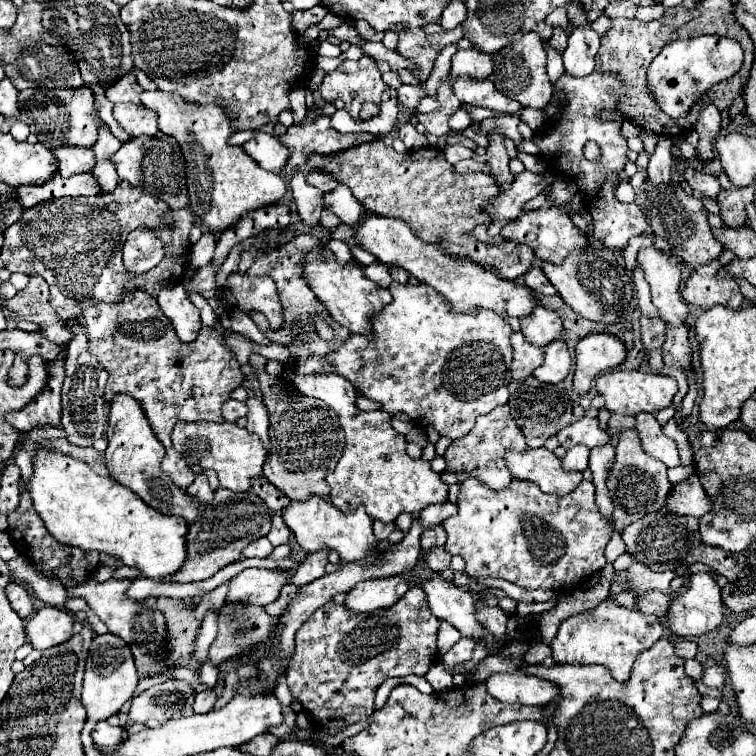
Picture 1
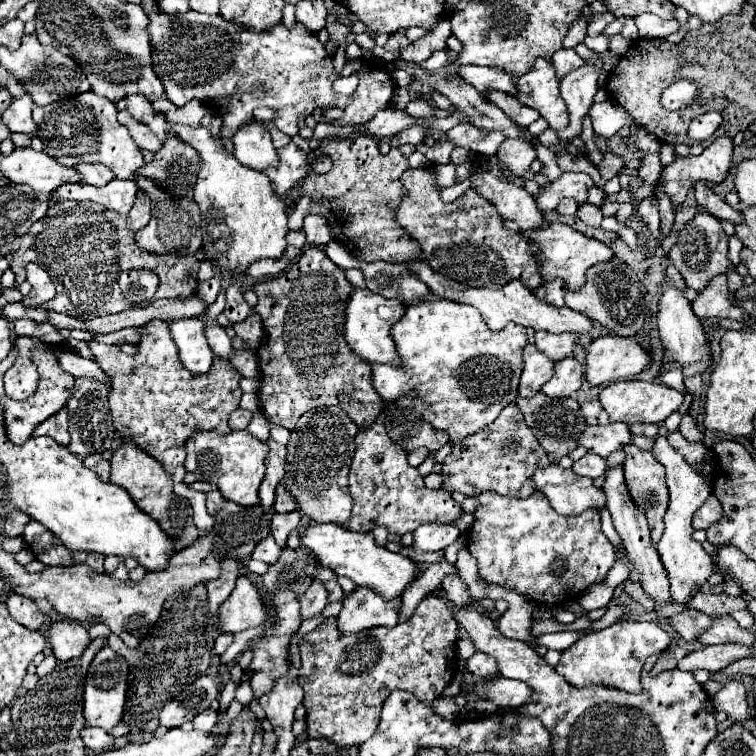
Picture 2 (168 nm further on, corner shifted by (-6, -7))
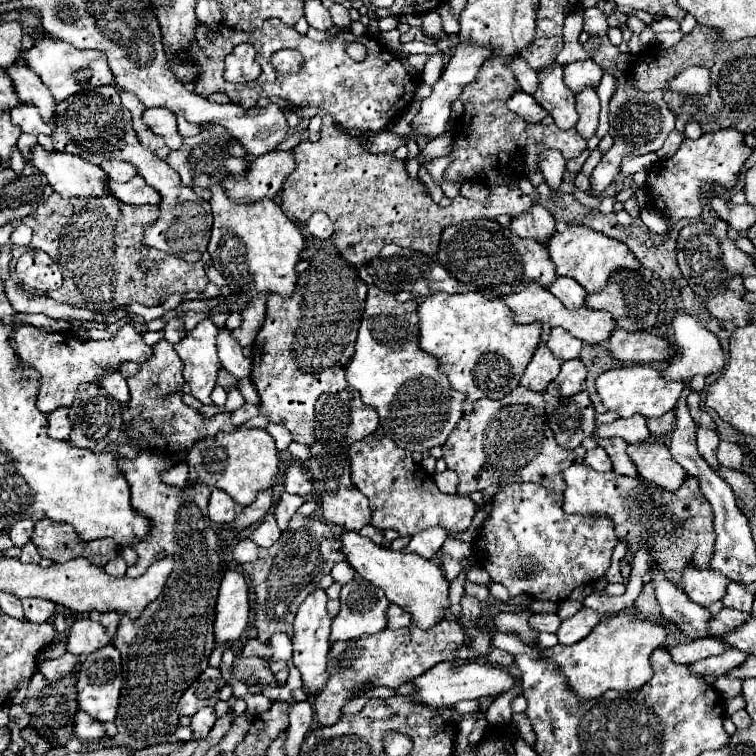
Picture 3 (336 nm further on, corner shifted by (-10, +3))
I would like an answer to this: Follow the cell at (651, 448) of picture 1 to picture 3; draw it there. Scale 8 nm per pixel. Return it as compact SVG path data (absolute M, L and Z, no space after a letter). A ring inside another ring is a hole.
M688 565L684 571L684 591L690 601L702 607L710 607L714 601L720 601L726 593L728 583L730 581L714 569L702 571L696 567L692 569L692 565Z

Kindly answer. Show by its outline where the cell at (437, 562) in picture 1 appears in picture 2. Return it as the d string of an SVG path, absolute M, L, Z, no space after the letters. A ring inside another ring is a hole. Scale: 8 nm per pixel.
M446 575L446 579L442 581L442 589L446 591L446 597L454 607L464 607L472 603L468 587L460 579L460 575Z

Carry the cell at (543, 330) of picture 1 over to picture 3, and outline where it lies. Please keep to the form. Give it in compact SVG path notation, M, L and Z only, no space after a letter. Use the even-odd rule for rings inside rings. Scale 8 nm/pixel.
M554 327L548 339L548 349L560 359L560 361L568 361L568 359L576 359L580 355L582 349L582 341L572 337L568 331Z

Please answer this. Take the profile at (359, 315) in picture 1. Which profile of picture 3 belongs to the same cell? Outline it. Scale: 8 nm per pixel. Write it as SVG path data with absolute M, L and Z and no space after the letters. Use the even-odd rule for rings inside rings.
M370 285L368 299L366 299L366 311L362 315L362 323L360 323L360 331L356 339L356 353L346 369L346 379L350 387L354 387L360 393L362 401L376 409L380 417L380 427L396 443L396 447L424 453L436 445L442 447L446 439L450 437L450 433L456 429L458 421L464 415L464 395L456 393L452 385L448 385L448 377L440 373L440 363L436 363L432 355L420 349L418 345L420 317L416 317L416 305L418 305L416 299L398 303L394 293L386 293Z

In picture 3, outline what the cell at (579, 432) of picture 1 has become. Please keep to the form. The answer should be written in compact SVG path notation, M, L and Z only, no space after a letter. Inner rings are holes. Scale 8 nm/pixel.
M634 415L628 419L616 419L614 423L608 423L608 425L598 425L596 435L606 439L622 437L628 443L644 443L650 439L650 431L646 427L644 415Z

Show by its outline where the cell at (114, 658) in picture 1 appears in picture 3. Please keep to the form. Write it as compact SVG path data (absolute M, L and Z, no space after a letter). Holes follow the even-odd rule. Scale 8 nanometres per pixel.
M106 645L102 649L86 655L86 659L80 665L78 681L76 681L78 707L102 723L114 721L116 709L118 709L118 699L120 699L120 689L122 689L120 651L114 645Z

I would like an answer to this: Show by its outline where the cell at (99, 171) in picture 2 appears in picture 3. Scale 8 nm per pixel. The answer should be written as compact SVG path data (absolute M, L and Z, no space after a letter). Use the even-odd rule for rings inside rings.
M116 159L114 161L104 161L100 167L108 173L108 177L112 181L120 181L120 183L124 183L124 181L128 181L128 179L132 179L132 177L138 175L134 165L128 165L128 163L116 161Z

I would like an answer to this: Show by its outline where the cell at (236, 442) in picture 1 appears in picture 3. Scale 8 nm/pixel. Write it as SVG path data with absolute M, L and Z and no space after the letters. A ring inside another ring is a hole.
M236 429L234 433L218 433L214 437L204 437L188 453L190 481L212 485L230 493L238 505L248 505L264 489L272 489L278 481L280 459L274 439L266 429Z

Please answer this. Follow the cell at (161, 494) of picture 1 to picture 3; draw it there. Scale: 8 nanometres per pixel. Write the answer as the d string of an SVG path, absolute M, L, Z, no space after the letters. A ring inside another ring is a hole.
M140 451L136 459L120 459L120 469L132 489L132 507L150 521L150 533L144 541L134 541L138 563L126 571L126 577L138 577L146 569L166 557L176 557L176 565L164 585L164 591L152 601L140 619L122 615L114 639L122 653L122 697L116 715L118 733L114 739L104 739L102 747L128 745L128 749L144 749L150 743L166 743L178 729L176 701L184 689L204 673L208 657L214 651L214 605L218 595L220 555L218 535L206 515L212 489L206 485L170 487L160 481L160 473L172 463Z

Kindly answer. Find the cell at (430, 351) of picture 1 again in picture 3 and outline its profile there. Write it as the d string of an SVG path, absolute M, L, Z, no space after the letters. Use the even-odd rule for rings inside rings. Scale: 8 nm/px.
M476 291L456 293L456 295L434 293L420 301L418 315L420 315L420 347L426 353L432 353L440 361L440 371L448 375L452 387L466 395L464 413L472 411L472 403L478 399L484 399L484 397L502 399L514 387L518 387L518 381L526 365L530 363L534 349L538 349L540 345L540 335L542 335L540 323L520 325L512 321L512 311L506 307L502 299L488 299Z

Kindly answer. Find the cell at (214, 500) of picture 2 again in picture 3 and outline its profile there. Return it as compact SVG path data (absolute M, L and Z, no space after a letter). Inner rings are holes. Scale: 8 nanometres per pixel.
M214 489L212 497L210 497L210 503L208 503L208 517L216 525L228 523L236 517L236 503L232 501L232 497L228 493L224 493L220 489Z

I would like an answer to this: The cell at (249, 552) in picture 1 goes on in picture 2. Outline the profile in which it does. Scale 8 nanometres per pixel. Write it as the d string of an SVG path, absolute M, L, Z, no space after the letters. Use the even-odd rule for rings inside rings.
M270 535L268 539L262 539L262 543L252 551L250 557L252 557L252 559L260 559L260 561L272 565L272 563L278 561L280 553L282 553L282 549L274 543L274 539L272 539L272 535Z

